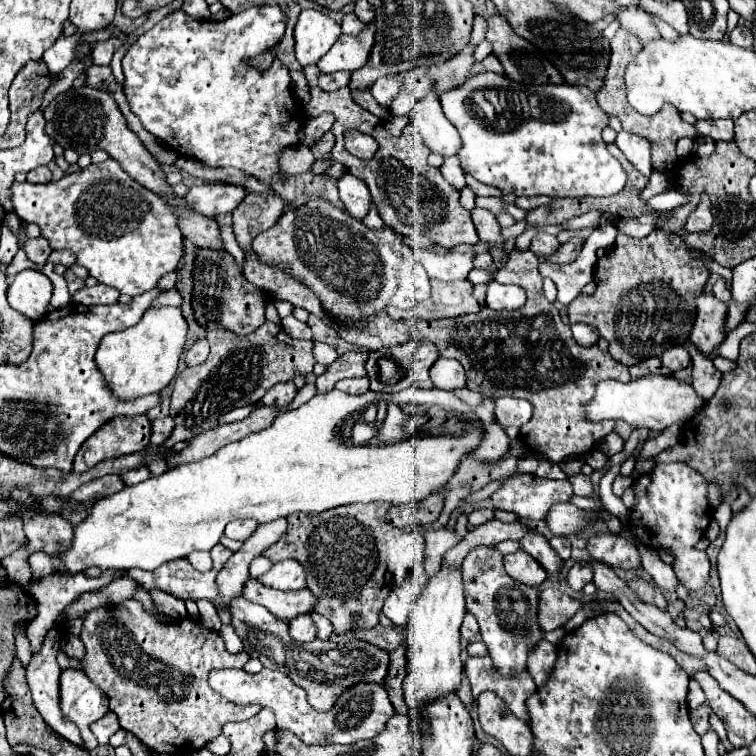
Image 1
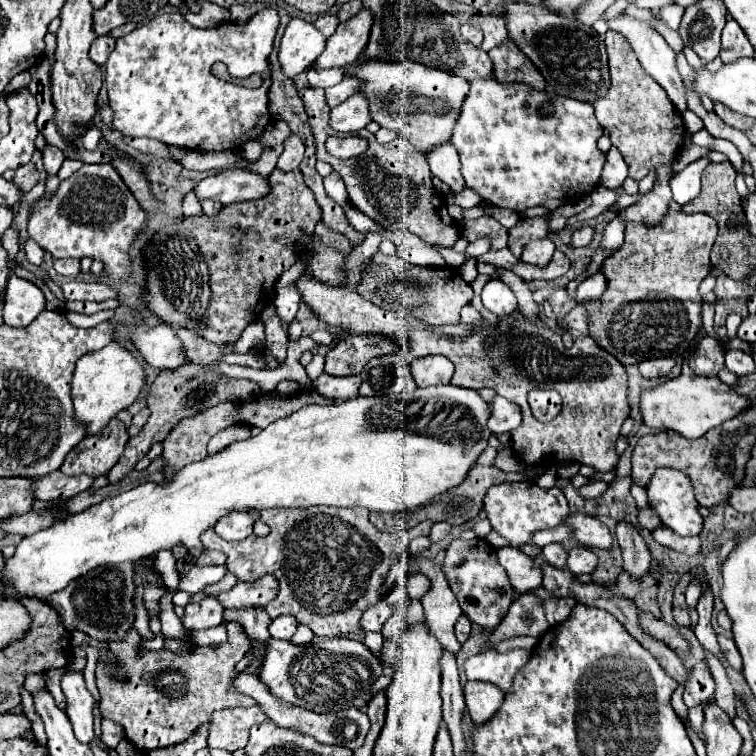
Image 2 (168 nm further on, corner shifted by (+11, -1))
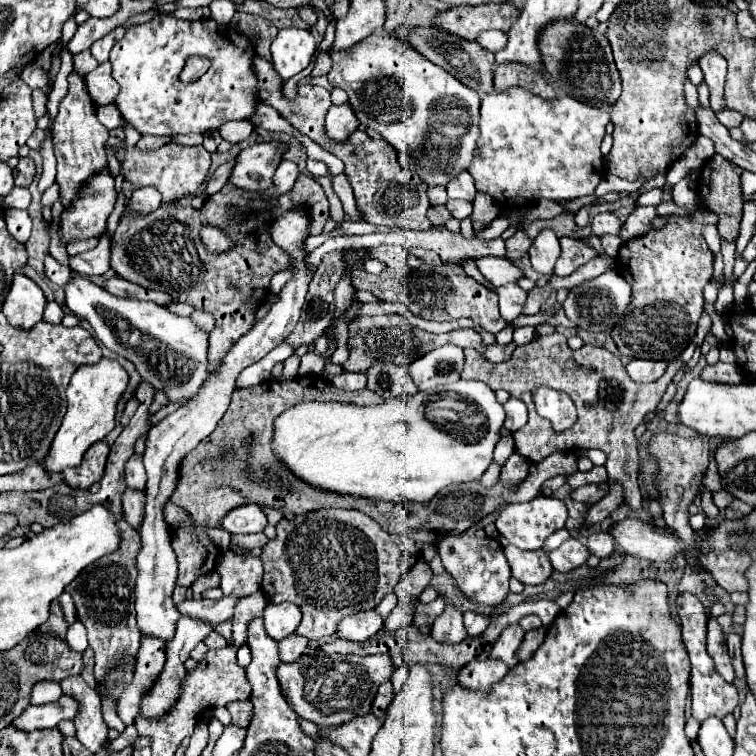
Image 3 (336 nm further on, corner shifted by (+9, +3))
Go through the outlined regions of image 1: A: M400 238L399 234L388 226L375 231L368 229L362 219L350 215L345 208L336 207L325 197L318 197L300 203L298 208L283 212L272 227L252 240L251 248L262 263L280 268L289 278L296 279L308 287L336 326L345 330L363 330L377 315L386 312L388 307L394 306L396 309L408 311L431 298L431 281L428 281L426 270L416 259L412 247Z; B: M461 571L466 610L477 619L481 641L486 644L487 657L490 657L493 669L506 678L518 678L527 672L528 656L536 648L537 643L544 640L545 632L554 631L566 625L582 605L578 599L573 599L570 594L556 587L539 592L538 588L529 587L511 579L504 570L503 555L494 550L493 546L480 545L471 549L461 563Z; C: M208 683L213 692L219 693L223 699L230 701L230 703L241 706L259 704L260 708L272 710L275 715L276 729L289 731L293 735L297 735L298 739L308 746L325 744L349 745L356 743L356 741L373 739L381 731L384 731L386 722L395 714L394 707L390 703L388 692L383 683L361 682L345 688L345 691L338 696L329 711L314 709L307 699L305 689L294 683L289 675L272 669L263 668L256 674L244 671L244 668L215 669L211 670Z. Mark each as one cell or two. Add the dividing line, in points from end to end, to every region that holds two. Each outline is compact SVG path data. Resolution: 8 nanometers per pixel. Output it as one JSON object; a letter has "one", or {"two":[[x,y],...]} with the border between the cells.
{"A":"one","B":{"two":[[539,592],[537,620],[545,631]]},"C":"one"}

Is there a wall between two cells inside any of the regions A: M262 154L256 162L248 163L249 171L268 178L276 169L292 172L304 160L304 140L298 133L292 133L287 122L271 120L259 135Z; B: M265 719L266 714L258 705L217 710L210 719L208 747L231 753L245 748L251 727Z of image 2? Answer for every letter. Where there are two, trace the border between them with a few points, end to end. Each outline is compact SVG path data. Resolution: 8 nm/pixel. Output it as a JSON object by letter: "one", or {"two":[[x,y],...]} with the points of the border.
{"A":{"two":[[292,133],[283,143],[282,151],[275,162],[276,168]]},"B":"one"}

